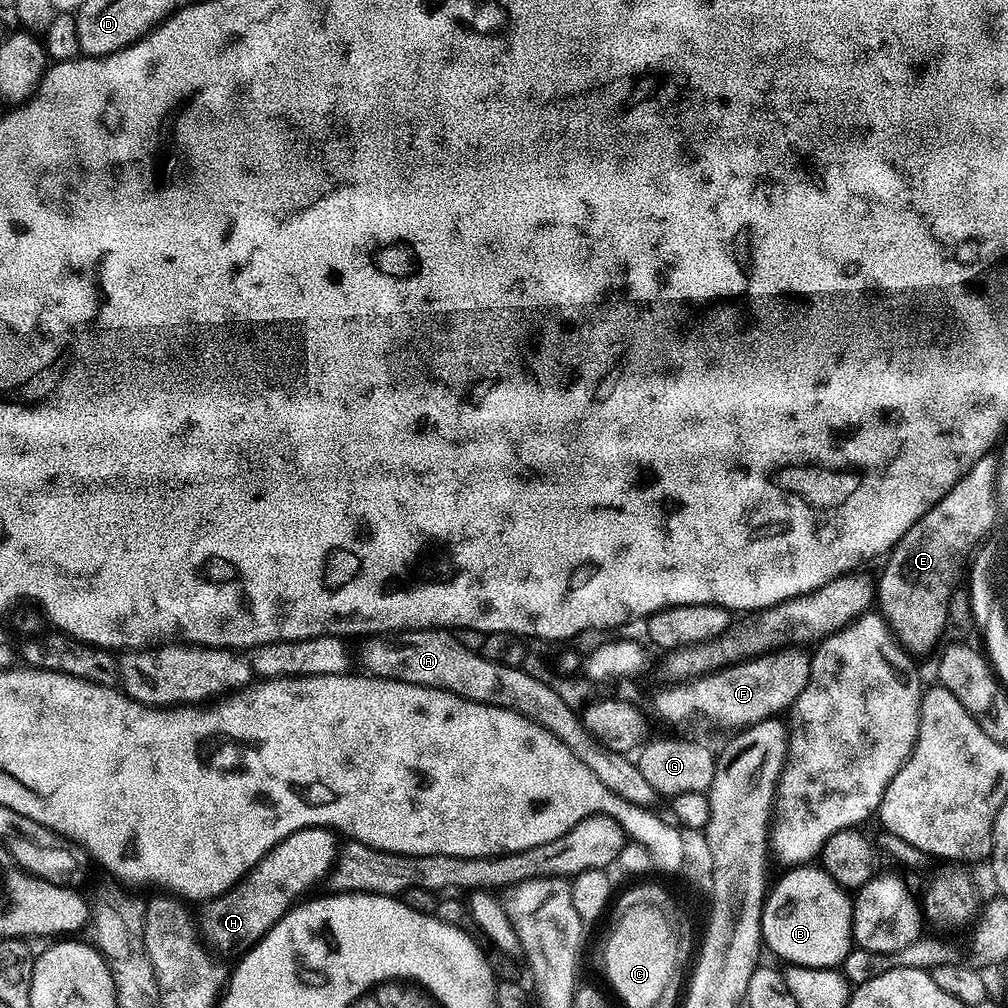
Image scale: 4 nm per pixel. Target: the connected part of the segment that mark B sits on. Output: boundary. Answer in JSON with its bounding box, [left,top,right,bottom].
[760,866,852,969]

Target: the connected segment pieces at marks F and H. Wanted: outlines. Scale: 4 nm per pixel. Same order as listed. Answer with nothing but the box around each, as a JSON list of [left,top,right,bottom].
[[652,647,811,730],[202,826,338,952]]

